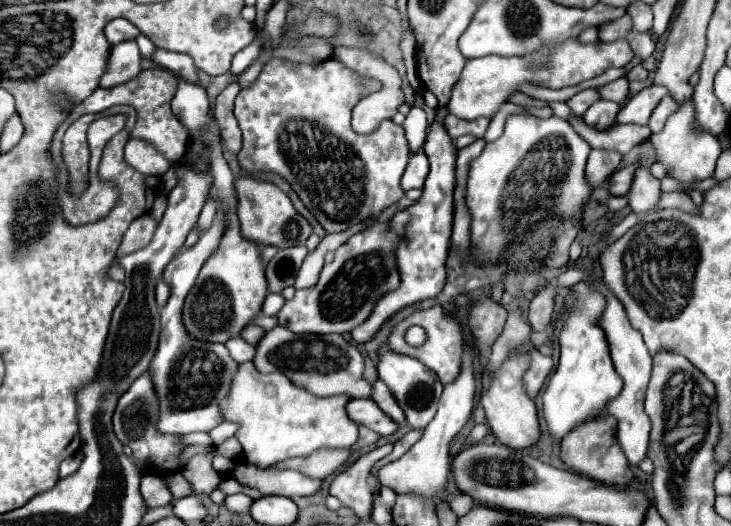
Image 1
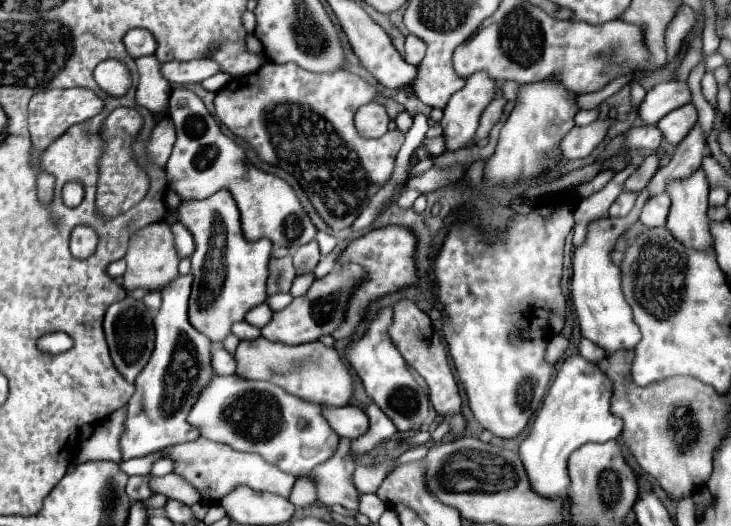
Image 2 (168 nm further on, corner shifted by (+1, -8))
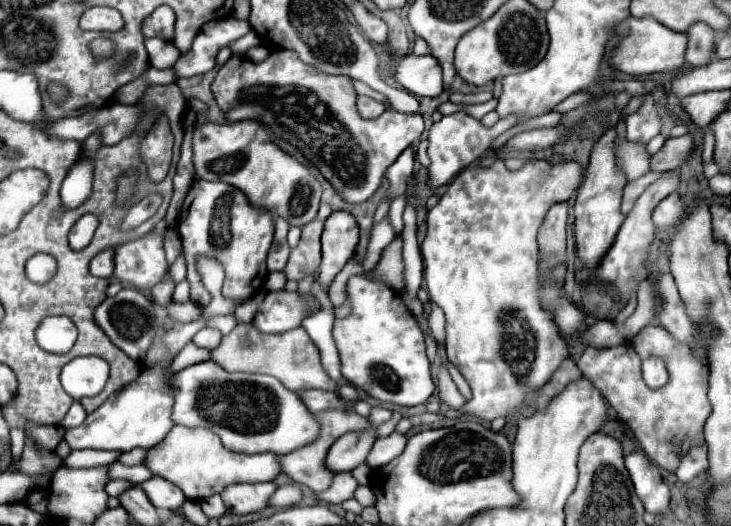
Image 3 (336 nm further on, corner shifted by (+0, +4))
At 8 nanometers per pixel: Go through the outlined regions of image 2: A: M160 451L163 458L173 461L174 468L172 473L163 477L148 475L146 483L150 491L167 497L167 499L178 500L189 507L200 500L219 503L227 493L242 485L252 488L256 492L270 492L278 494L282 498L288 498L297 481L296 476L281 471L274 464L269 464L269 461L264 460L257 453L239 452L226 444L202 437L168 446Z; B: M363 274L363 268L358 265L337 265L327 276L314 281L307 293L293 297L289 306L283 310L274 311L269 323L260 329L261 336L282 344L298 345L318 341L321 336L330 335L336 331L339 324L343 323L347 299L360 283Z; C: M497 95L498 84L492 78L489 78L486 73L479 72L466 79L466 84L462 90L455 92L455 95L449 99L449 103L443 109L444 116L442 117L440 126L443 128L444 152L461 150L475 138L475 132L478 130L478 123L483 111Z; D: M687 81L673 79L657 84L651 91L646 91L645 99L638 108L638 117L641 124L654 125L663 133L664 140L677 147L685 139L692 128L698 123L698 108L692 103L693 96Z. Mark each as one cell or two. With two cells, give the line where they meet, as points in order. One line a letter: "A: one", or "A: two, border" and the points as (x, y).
A: two, border (172, 473), (177, 473), (190, 483), (197, 490), (200, 499)
B: one
C: one
D: two, border (691, 103), (685, 103), (669, 111), (654, 125)

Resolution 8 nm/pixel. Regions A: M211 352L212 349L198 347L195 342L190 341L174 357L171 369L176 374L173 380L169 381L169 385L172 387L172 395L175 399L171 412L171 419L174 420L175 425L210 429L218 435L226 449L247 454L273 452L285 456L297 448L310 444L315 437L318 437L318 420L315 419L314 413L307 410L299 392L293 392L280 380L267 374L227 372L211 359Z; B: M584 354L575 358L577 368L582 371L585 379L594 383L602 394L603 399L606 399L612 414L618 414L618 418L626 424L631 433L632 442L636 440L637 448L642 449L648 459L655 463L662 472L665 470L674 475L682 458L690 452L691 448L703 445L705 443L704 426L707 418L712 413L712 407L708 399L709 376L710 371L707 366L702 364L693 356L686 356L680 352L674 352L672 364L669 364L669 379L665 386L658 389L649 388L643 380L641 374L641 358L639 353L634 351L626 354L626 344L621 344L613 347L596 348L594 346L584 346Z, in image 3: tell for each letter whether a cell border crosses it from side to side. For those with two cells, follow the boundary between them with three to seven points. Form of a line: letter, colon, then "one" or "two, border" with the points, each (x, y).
A: two, border (211, 359), (203, 360), (199, 364), (190, 364), (176, 372)
B: one

